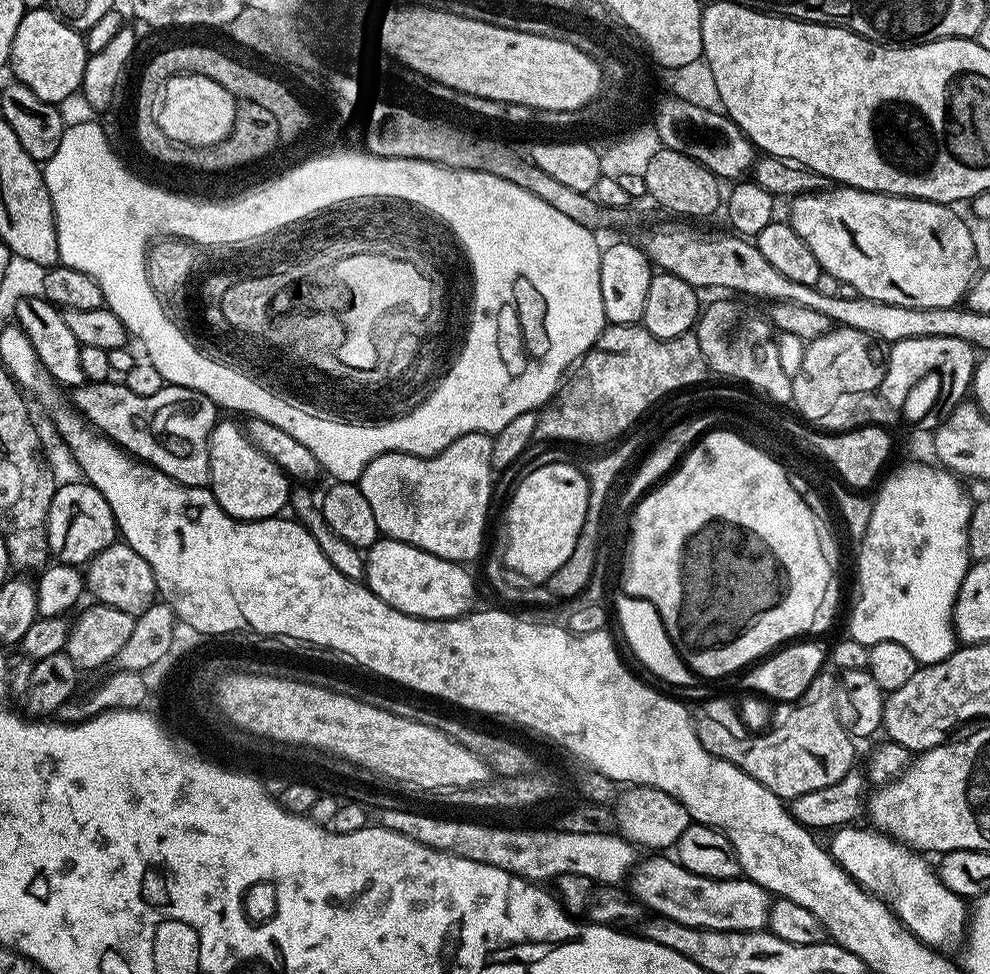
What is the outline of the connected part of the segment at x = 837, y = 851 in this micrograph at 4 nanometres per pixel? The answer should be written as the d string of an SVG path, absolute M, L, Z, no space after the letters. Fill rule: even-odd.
M845 826L831 833L830 851L842 870L859 882L865 892L879 896L922 943L937 950L959 949L965 943L970 923L970 908L964 905L967 904L965 897L946 890L937 869L933 865L931 868L915 848L909 848L879 830L860 827Z

